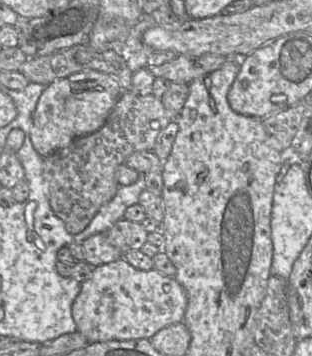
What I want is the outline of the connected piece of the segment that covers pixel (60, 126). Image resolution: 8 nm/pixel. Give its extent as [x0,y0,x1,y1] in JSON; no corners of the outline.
[30,71,122,158]

